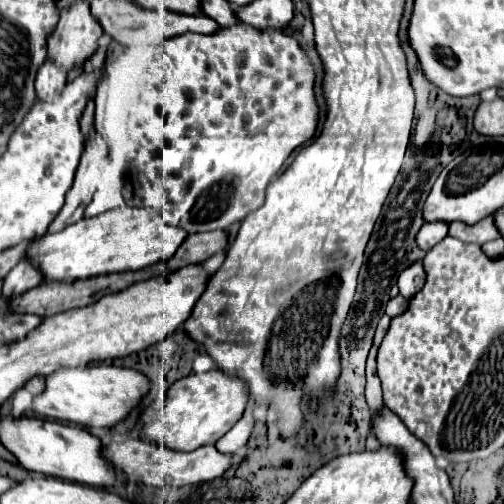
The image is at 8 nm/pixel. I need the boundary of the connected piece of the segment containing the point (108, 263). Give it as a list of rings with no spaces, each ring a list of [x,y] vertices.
[[[119,206],[119,208],[103,212],[99,216],[83,218],[77,224],[71,224],[57,234],[45,234],[43,238],[33,240],[27,250],[27,256],[33,256],[33,260],[43,270],[45,280],[81,280],[81,278],[109,274],[109,272],[141,270],[141,268],[151,266],[155,262],[165,262],[177,252],[177,248],[183,244],[185,238],[187,238],[187,234],[183,228],[165,224],[165,220],[153,208]]]

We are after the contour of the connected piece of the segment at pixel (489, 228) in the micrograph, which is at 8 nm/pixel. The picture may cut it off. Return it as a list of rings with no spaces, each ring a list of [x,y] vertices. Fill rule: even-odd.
[[[487,216],[485,220],[479,220],[477,224],[461,224],[461,222],[453,222],[449,224],[449,236],[461,240],[461,242],[473,242],[483,246],[489,240],[499,238],[501,234],[497,232],[497,226],[493,224],[493,216]]]

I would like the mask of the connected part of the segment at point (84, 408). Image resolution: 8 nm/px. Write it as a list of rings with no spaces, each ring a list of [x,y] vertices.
[[[89,364],[83,368],[61,368],[53,376],[47,376],[45,392],[33,398],[33,412],[41,414],[45,418],[73,422],[73,424],[87,426],[87,428],[111,428],[117,422],[125,420],[131,414],[131,410],[141,404],[149,392],[149,388],[151,388],[149,378],[131,368],[119,368],[119,366],[113,368],[113,366],[105,366],[105,364]]]

